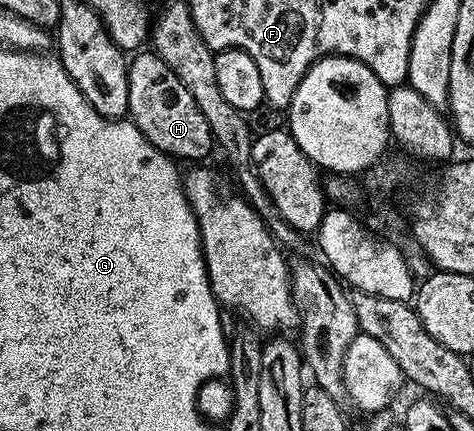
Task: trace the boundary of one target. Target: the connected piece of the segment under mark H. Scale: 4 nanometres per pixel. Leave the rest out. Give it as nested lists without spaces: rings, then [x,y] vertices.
[[[136,52],[127,63],[128,113],[127,117],[142,132],[142,136],[161,155],[176,158],[204,160],[214,150],[212,129],[194,100],[192,93],[174,76],[172,69],[155,52]]]

